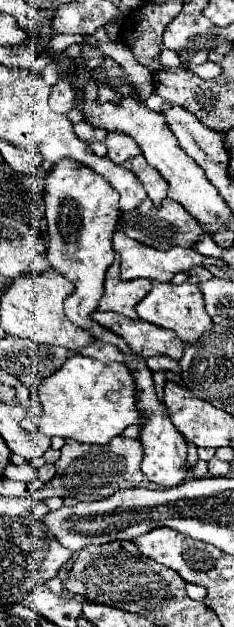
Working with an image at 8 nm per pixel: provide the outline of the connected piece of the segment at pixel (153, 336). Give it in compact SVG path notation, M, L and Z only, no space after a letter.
M95 310L91 314L91 318L97 324L111 330L113 334L121 336L127 342L127 346L143 358L169 356L173 360L181 360L181 356L183 356L183 342L171 330L159 328L145 320L133 322L131 318L125 318L123 314L113 314L113 312Z

